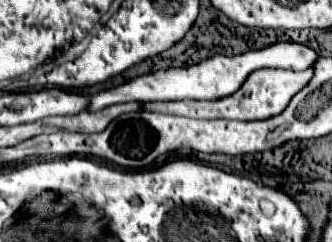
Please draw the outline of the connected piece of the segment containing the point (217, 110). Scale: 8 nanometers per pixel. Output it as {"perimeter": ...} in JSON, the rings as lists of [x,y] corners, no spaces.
{"perimeter":[[[260,69],[250,73],[246,79],[246,85],[238,89],[238,93],[218,99],[218,101],[168,101],[168,103],[156,103],[156,111],[170,113],[170,115],[182,115],[192,119],[270,119],[286,109],[290,103],[290,97],[298,93],[298,73],[296,71],[284,71],[284,69]]]}

